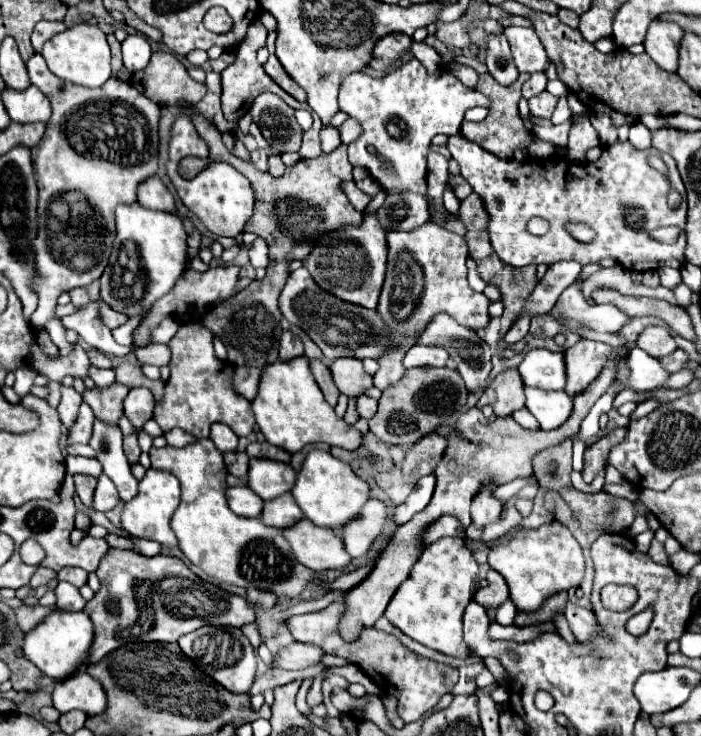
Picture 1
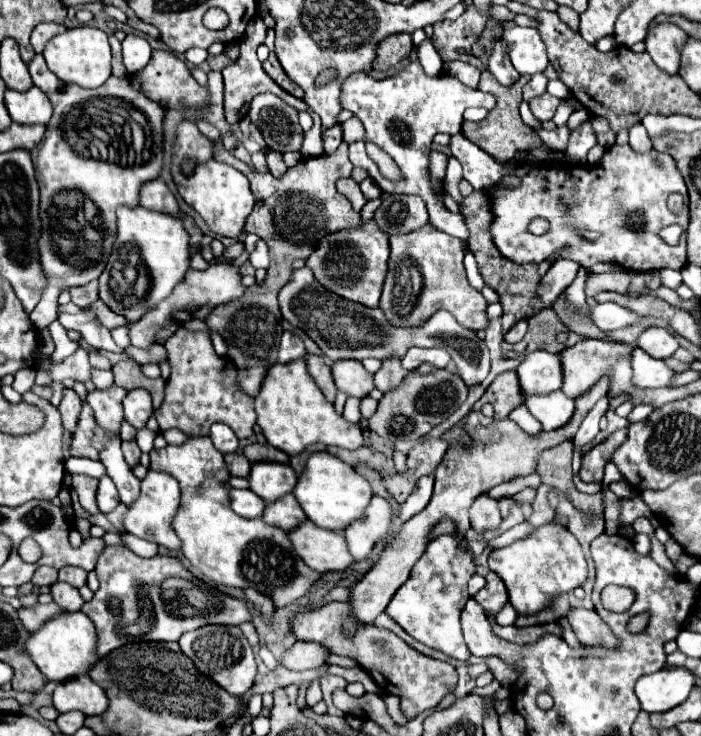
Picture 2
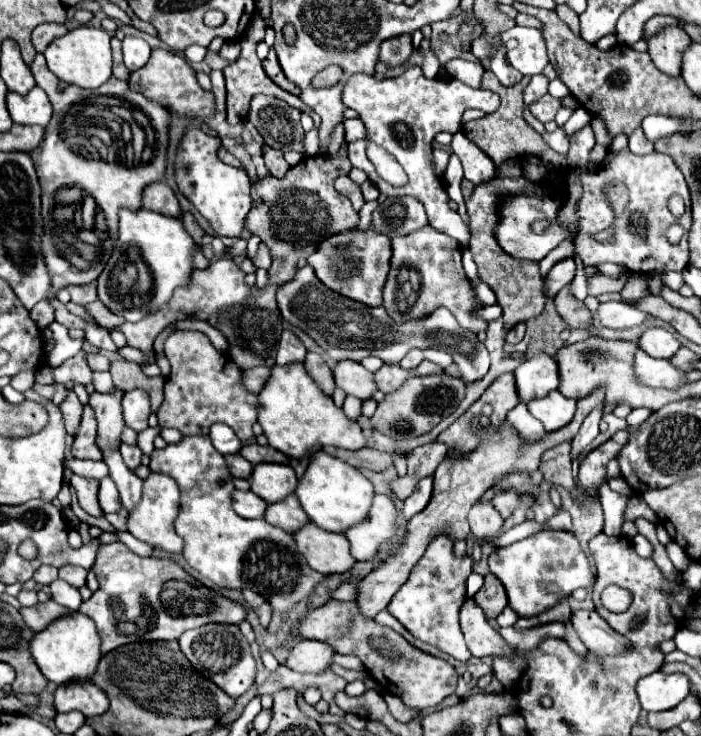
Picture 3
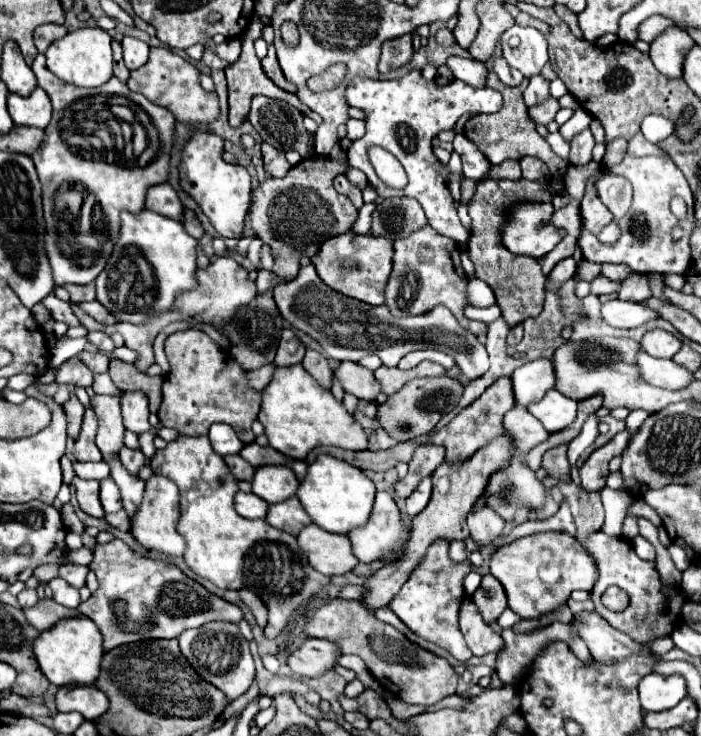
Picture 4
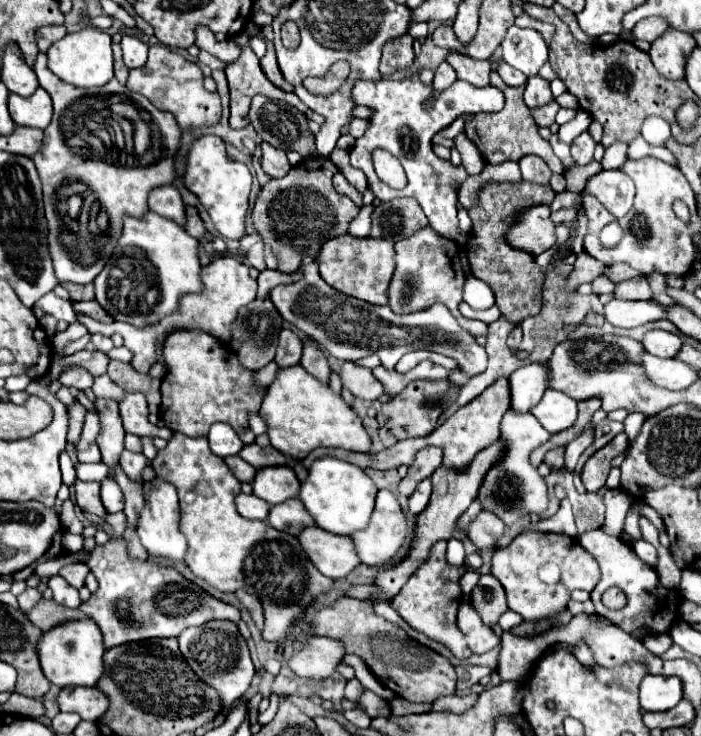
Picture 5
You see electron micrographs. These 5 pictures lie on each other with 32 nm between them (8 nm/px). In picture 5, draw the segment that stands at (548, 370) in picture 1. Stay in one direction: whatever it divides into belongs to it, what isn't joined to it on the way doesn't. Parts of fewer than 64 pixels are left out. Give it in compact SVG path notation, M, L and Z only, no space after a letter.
M528 364L518 368L510 378L510 410L530 412L534 404L540 402L548 388L548 368L544 364Z

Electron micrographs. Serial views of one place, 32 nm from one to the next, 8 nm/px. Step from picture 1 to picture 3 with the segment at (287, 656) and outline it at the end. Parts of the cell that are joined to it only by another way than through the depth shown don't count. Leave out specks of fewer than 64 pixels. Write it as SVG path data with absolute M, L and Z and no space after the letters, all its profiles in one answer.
M300 640L286 658L286 666L294 672L308 672L308 674L320 674L322 670L328 670L332 666L334 648L322 640Z

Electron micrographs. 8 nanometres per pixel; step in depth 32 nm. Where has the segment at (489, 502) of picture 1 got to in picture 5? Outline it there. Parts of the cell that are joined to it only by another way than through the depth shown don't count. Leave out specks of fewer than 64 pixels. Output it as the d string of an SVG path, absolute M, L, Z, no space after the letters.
M480 512L478 518L470 524L468 538L474 542L478 552L492 552L498 546L498 540L504 536L504 522L496 520L490 512Z

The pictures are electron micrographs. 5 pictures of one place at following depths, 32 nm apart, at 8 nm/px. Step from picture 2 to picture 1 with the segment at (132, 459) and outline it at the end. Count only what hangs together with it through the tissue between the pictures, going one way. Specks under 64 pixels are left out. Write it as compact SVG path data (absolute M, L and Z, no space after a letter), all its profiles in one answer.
M132 434L132 436L128 436L128 438L124 438L124 454L126 454L126 458L128 458L128 462L130 464L136 464L138 462L138 458L140 458L140 448L138 448L138 440L136 440L136 434Z

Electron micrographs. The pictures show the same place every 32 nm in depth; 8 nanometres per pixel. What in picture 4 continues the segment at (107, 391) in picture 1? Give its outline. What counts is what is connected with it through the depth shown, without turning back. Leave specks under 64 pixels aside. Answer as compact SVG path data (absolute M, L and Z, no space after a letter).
M94 396L92 398L92 408L98 416L98 436L96 436L96 446L100 448L102 456L104 456L104 462L112 462L120 450L124 448L124 424L122 424L122 414L120 414L120 398L116 396Z

